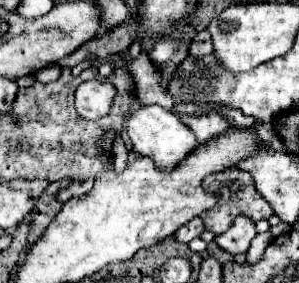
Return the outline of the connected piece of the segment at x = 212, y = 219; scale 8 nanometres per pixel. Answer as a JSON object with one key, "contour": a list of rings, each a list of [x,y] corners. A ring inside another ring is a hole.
{"contour":[[[230,168],[226,172],[228,172],[228,176],[224,176],[224,178],[238,178],[242,182],[242,190],[240,192],[230,192],[220,182],[218,182],[218,186],[214,186],[214,184],[206,186],[204,184],[204,188],[210,194],[216,196],[216,206],[212,210],[200,214],[200,218],[204,220],[204,228],[214,232],[214,234],[222,234],[234,224],[236,216],[240,216],[240,214],[246,214],[254,222],[268,220],[274,214],[274,210],[258,194],[252,176],[250,174],[236,176],[236,168]]]}

